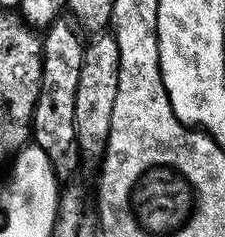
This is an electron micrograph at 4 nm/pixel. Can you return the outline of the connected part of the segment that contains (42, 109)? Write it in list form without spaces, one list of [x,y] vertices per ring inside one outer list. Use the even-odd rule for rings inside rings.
[[[54,22],[43,36],[41,57],[41,93],[33,111],[31,140],[47,154],[53,163],[53,171],[65,178],[68,172],[77,168],[79,149],[77,131],[73,125],[75,118],[75,90],[79,90],[79,70],[83,66],[83,40],[77,37],[78,29],[72,23]]]

